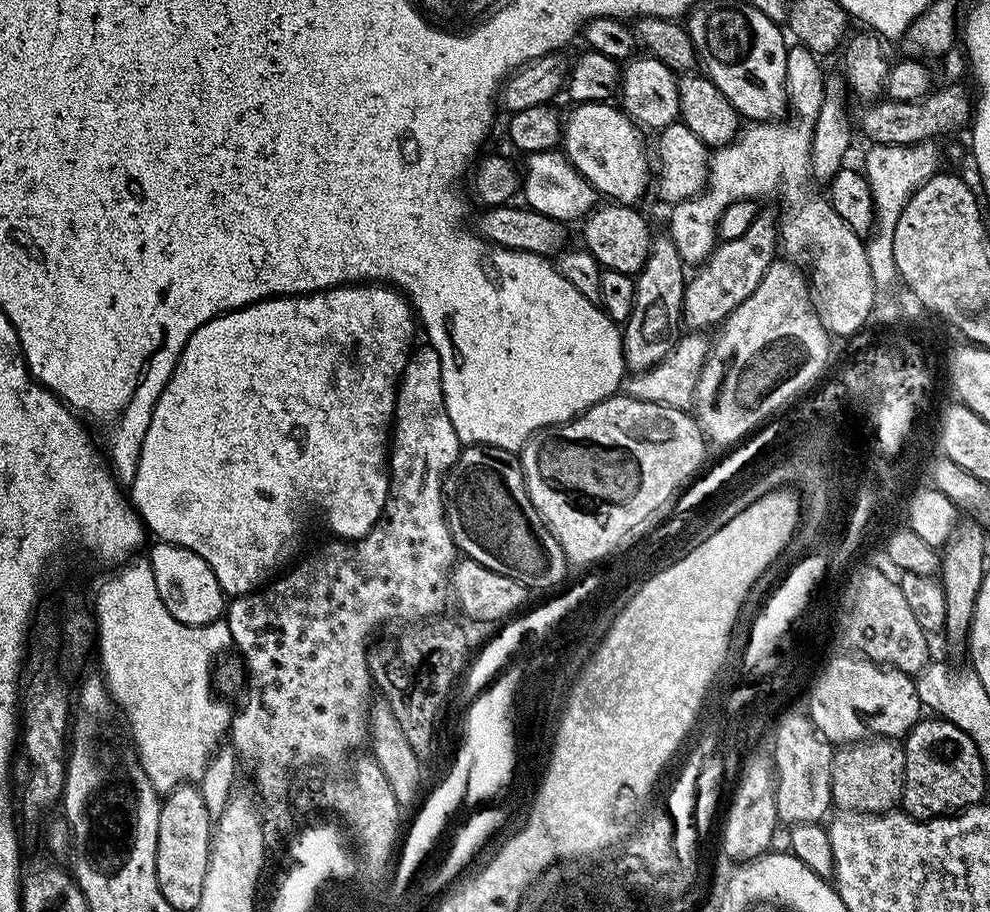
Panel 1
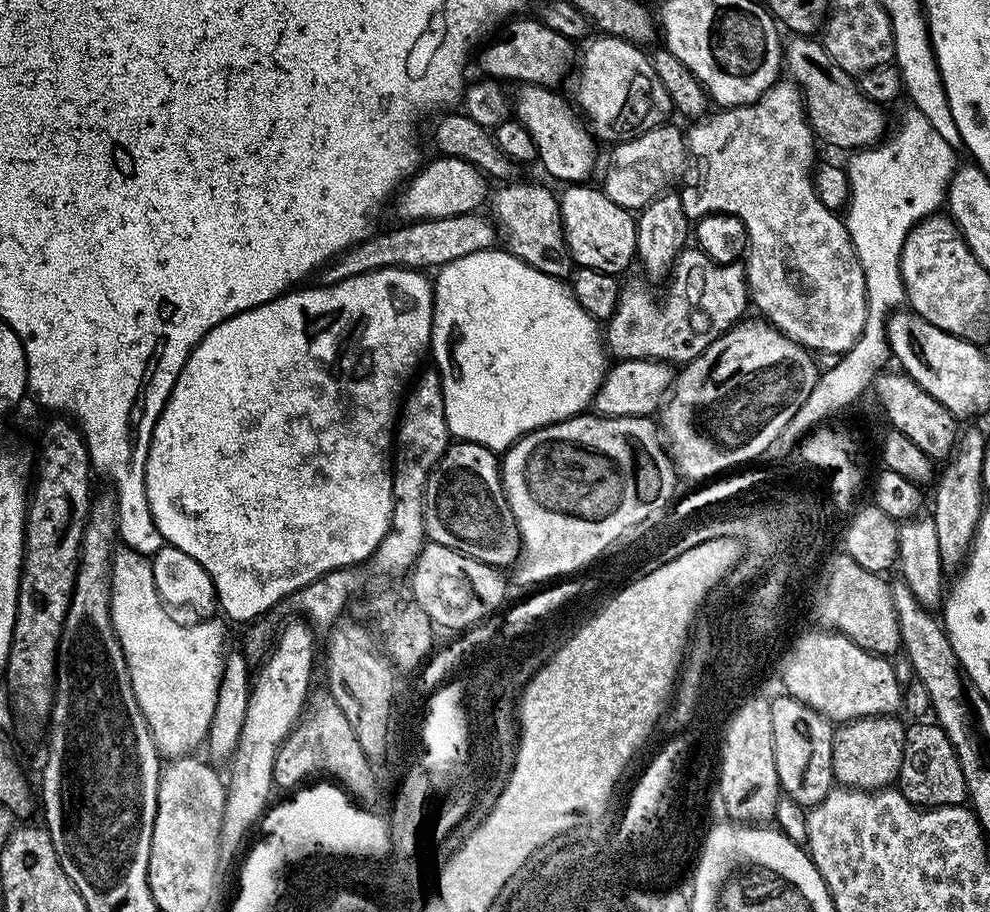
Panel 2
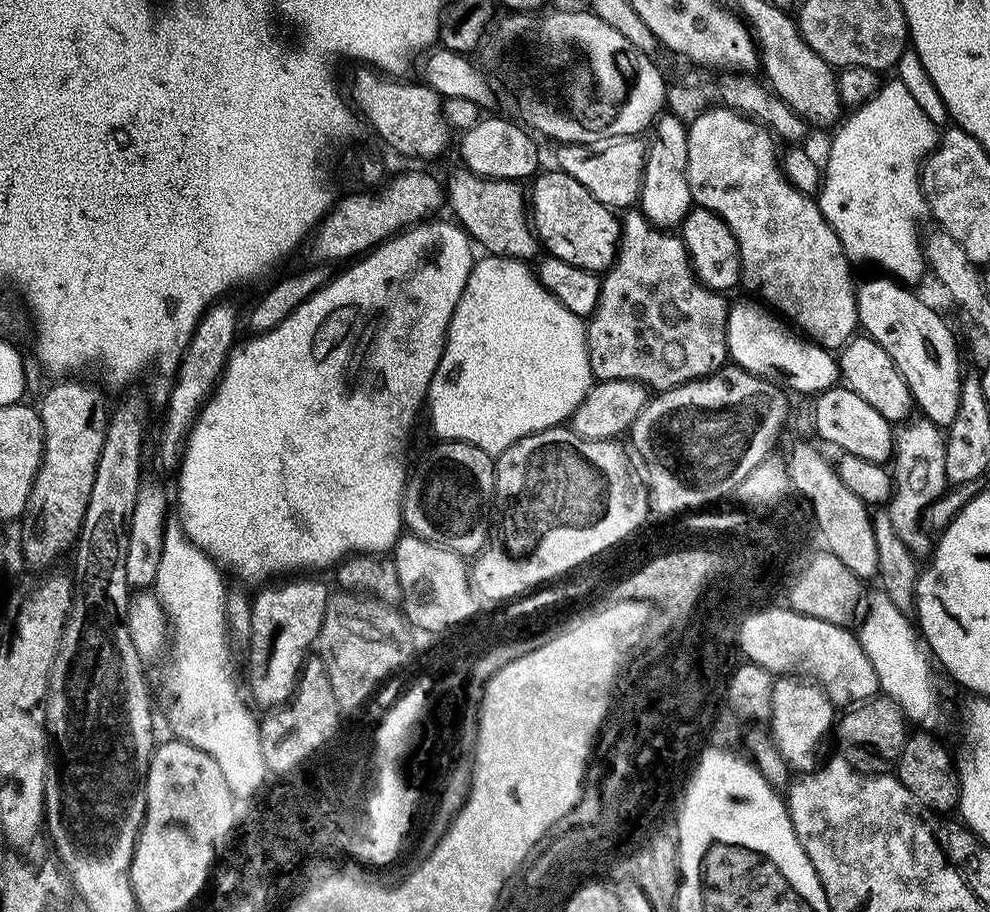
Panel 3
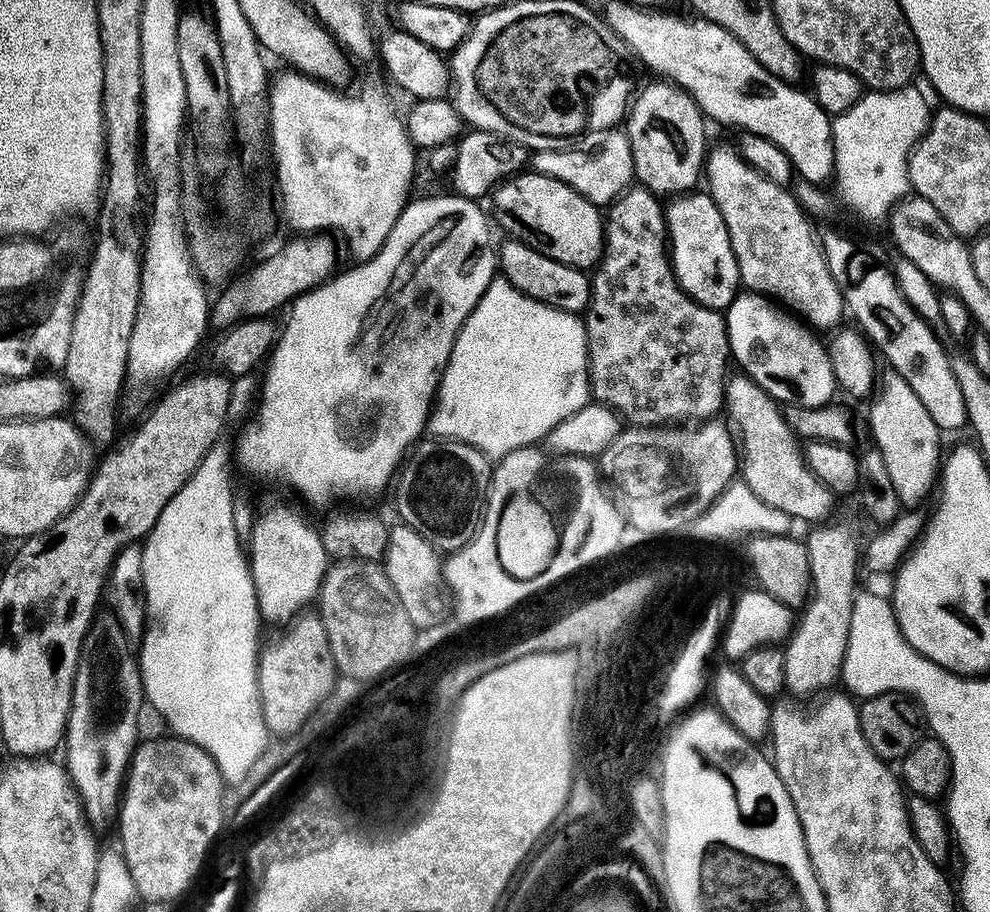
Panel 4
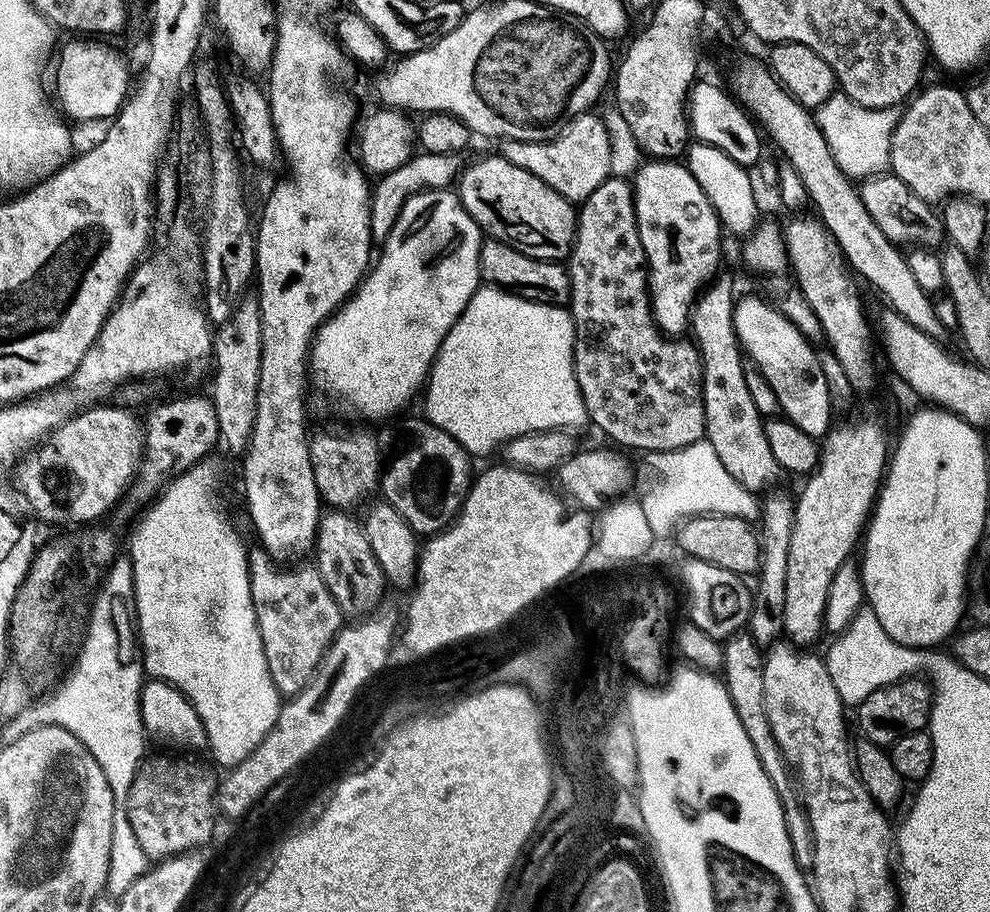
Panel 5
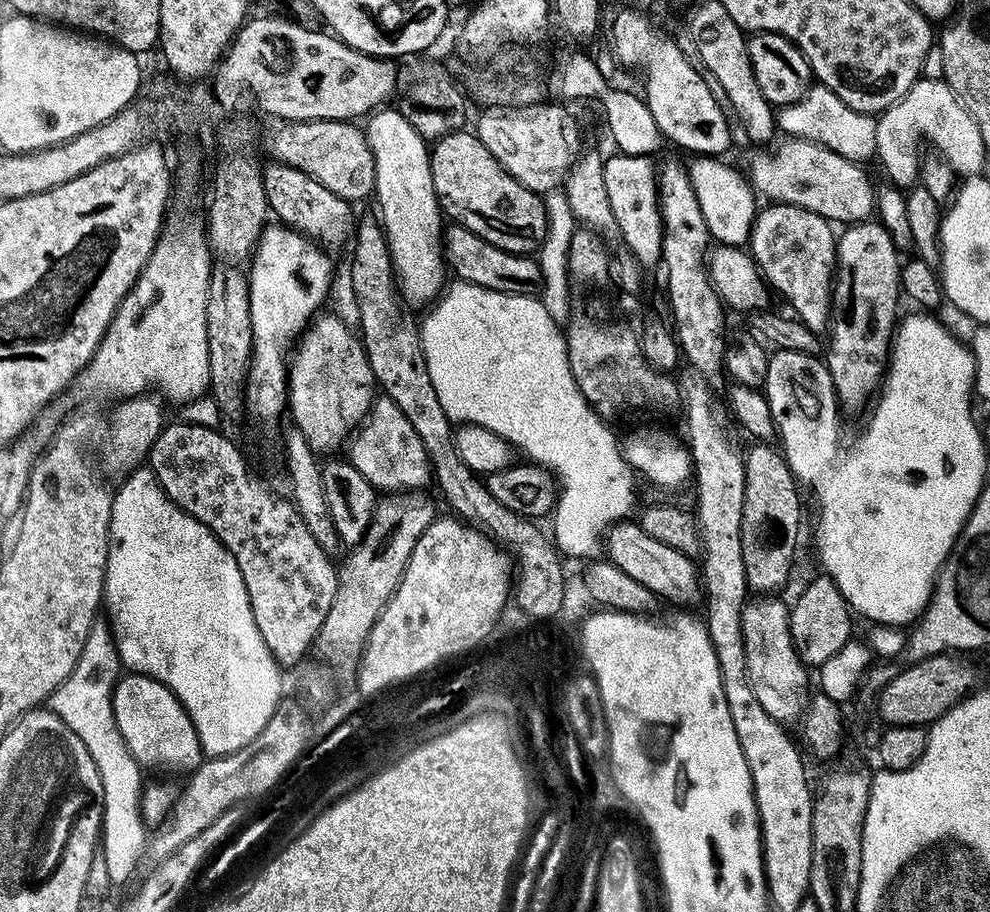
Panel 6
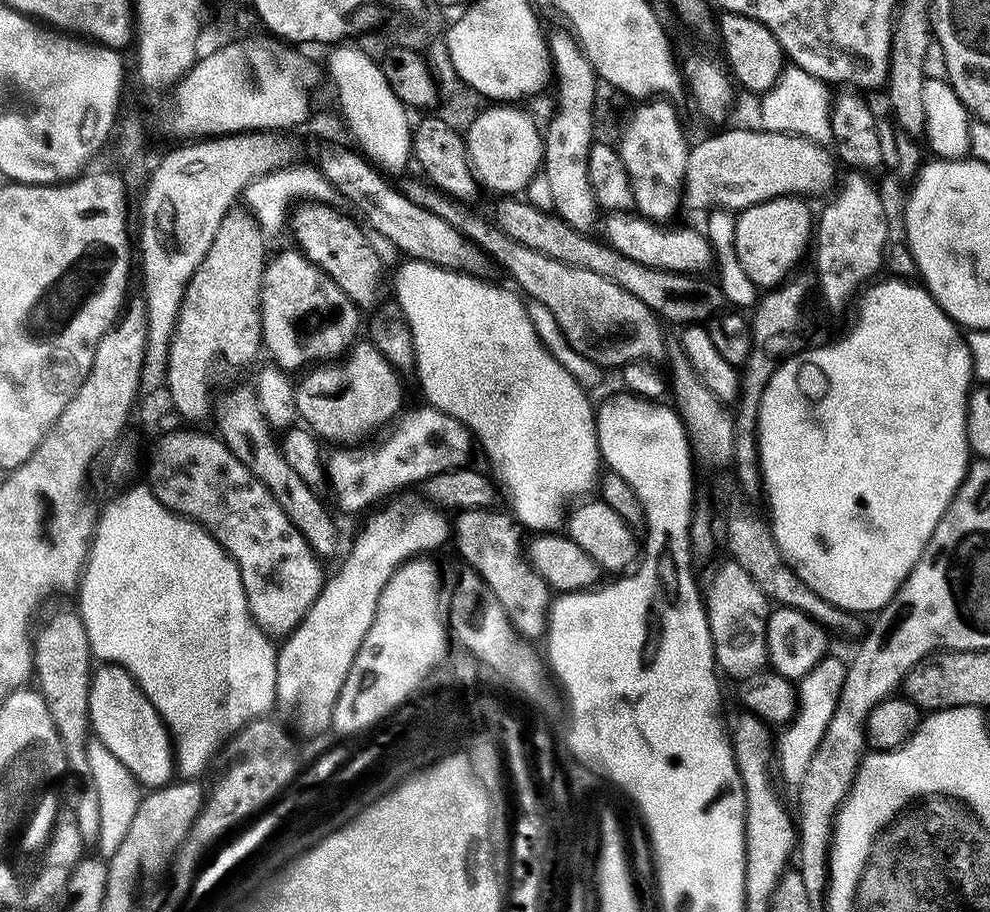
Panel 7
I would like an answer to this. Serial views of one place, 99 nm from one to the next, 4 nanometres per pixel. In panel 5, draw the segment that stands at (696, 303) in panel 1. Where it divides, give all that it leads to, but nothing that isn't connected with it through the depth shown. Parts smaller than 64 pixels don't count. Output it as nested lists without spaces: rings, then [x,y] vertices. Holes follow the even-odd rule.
[[[609,174],[578,208],[576,243],[566,260],[572,299],[570,315],[576,325],[576,347],[572,365],[584,399],[584,411],[621,449],[641,448],[641,453],[678,451],[705,439],[703,363],[700,351],[688,338],[669,338],[656,326],[648,294],[648,273],[642,238],[636,229],[633,181]]]

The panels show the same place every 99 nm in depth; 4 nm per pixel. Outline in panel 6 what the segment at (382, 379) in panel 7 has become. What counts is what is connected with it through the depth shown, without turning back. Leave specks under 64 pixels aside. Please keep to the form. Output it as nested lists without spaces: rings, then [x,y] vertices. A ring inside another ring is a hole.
[[[381,395],[373,401],[372,408],[356,428],[347,448],[347,459],[377,493],[419,493],[428,483],[433,483],[432,461],[428,459],[428,450],[422,444],[422,438],[414,426],[410,426],[410,418],[398,410],[389,396]]]

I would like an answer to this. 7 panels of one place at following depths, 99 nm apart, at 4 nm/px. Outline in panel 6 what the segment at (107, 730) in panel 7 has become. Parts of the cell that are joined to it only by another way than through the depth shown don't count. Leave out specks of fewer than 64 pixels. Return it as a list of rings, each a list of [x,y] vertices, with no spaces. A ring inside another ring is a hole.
[[[133,672],[123,675],[112,692],[112,716],[131,756],[145,769],[172,768],[190,774],[205,759],[201,739],[188,711],[180,699],[156,679]]]

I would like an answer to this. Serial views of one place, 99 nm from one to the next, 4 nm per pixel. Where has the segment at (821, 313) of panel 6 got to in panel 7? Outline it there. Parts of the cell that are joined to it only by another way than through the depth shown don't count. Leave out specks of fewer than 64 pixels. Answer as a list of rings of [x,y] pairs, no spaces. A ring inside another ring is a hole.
[[[794,195],[778,197],[774,200],[762,201],[761,204],[752,205],[741,211],[736,219],[736,233],[733,245],[736,248],[739,262],[750,282],[756,284],[760,290],[771,290],[784,283],[793,275],[796,263],[804,256],[804,251],[809,251],[810,241],[814,236],[814,216],[808,213],[808,208],[803,199]]]

